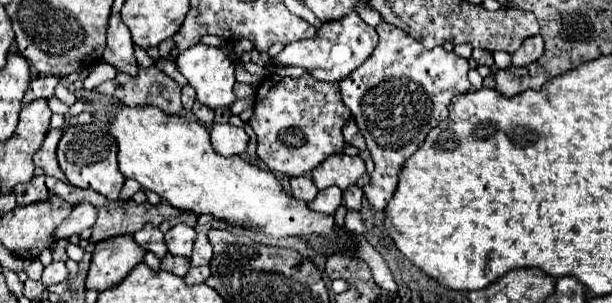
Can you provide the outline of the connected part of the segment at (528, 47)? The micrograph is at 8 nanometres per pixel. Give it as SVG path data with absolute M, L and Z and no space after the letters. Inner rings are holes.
M539 34L531 36L513 54L513 66L527 66L527 64L535 62L541 54L543 54L543 38Z

